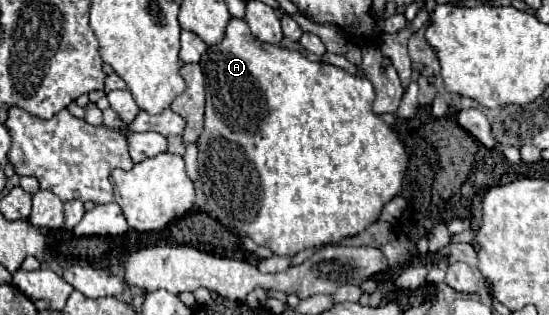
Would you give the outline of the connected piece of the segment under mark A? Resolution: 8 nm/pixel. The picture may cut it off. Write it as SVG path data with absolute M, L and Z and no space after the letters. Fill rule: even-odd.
M235 18L227 26L223 42L207 48L207 52L201 56L199 64L201 64L201 68L205 72L205 80L207 80L205 130L199 136L199 176L203 180L203 192L205 192L205 198L209 204L209 214L213 218L217 218L229 230L249 236L255 244L267 246L277 256L295 256L301 250L323 248L327 244L337 244L343 238L361 234L369 224L373 224L379 218L383 206L401 192L403 176L407 170L407 152L405 152L403 144L399 142L399 138L391 132L391 128L375 112L371 112L375 90L367 78L357 78L357 76L353 76L337 66L325 64L325 62L311 62L295 50L259 42L251 34L245 20L235 20Z

